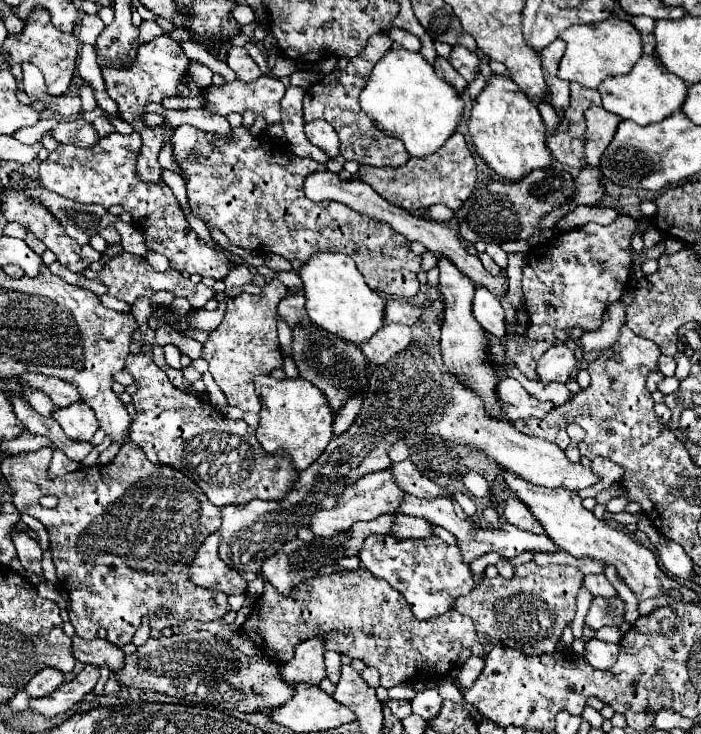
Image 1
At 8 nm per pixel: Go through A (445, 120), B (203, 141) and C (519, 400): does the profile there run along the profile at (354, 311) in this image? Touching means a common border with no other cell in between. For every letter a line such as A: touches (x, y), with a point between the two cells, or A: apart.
A: apart
B: touches (355, 265)
C: apart

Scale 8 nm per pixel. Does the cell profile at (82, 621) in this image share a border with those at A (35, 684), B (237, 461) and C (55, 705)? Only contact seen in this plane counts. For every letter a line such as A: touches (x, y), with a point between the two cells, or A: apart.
A: apart
B: touches (176, 470)
C: apart

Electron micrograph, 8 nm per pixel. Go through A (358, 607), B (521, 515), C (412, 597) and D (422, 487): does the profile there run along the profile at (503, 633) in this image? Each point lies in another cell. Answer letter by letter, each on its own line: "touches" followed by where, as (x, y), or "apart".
A: touches (469, 617)
B: apart
C: touches (467, 592)
D: apart

